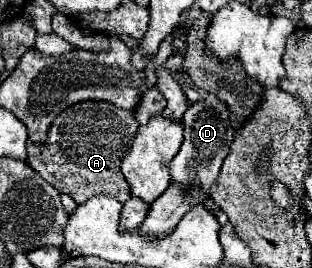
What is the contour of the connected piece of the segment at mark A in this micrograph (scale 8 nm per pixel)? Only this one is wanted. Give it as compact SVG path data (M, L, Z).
M80 101L66 107L54 119L44 143L26 143L28 165L60 193L68 193L78 205L94 195L108 195L126 203L130 199L130 189L120 171L120 163L128 153L136 131L138 123L132 111L118 109L106 101Z

